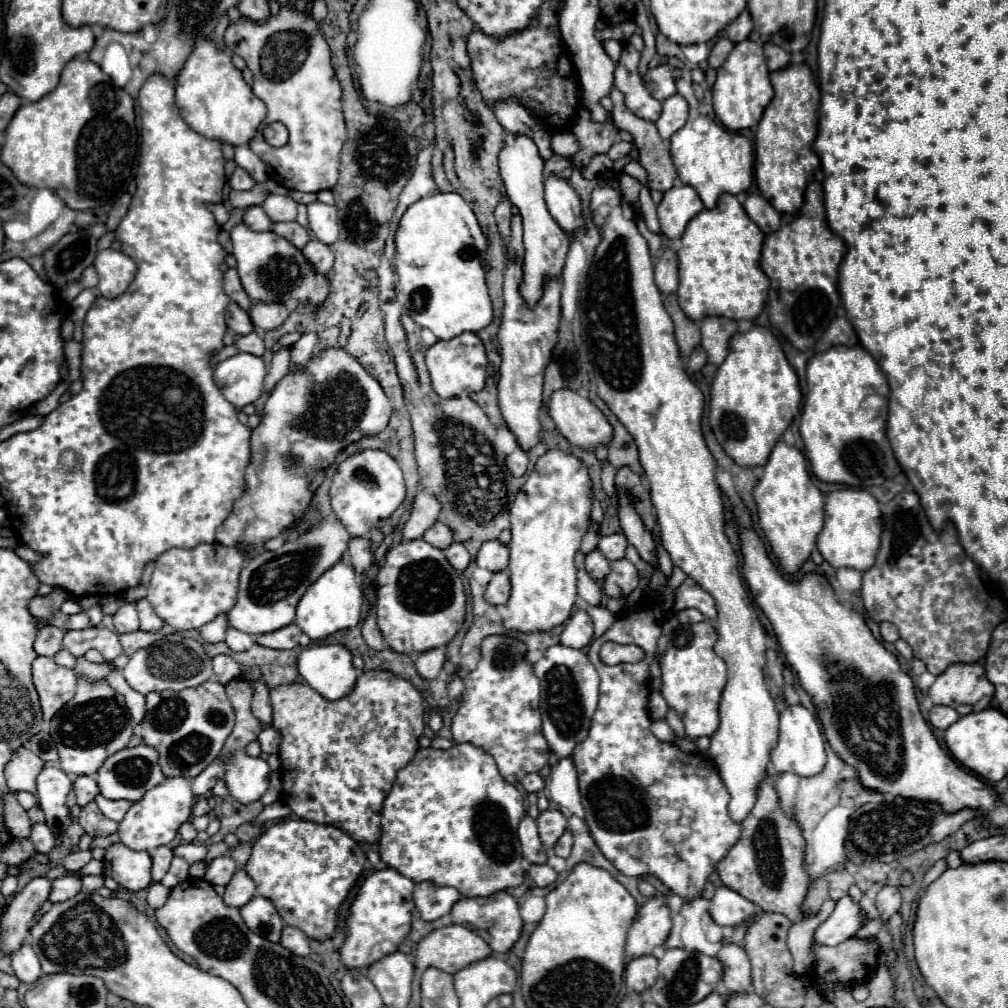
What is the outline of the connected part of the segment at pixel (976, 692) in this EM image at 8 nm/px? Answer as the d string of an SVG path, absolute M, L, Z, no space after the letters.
M953 664L937 676L929 688L929 698L935 704L951 706L965 716L989 706L993 684L985 678L981 664Z

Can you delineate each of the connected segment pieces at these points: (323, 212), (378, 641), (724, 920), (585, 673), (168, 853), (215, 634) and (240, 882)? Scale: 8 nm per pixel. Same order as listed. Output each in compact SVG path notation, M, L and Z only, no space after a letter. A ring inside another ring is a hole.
M313 202L307 206L309 210L309 226L317 240L323 244L333 244L339 236L339 224L337 224L337 208L321 202Z
M367 616L365 622L363 622L363 638L367 642L369 648L373 650L385 650L385 642L383 642L383 636L377 628L377 622L375 622L375 616Z
M721 886L711 900L711 916L719 926L739 926L755 916L757 906L743 898L741 894Z
M551 646L539 662L533 666L537 678L541 680L541 716L543 716L543 734L549 742L549 748L559 758L573 754L573 748L587 738L591 716L597 708L599 678L597 670L589 662L583 650L567 646Z
M159 846L159 848L151 850L149 854L151 854L151 860L153 860L153 868L151 868L153 882L159 882L165 876L165 872L169 870L169 864L171 864L171 858L173 858L173 850L169 846Z
M219 614L215 620L211 620L209 624L205 624L201 628L201 636L205 642L221 642L221 640L225 640L227 628L229 628L227 614Z
M237 870L235 876L233 876L233 880L225 888L223 902L227 906L231 906L231 908L241 908L253 896L255 896L255 882L249 878L249 874L245 870Z

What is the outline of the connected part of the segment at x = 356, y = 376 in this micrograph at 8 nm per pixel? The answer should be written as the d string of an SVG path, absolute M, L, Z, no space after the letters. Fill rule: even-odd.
M345 348L315 350L305 366L291 368L269 394L265 408L267 412L263 410L261 424L251 436L251 462L245 472L247 488L217 530L219 544L235 546L251 556L253 552L261 552L267 540L279 536L309 508L317 486L323 482L325 470L335 462L337 454L363 436L383 432L393 412L391 400L385 396L381 384Z

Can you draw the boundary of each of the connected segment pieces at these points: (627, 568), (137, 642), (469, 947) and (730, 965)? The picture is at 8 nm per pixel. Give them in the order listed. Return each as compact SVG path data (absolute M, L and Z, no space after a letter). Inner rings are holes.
M615 560L611 562L611 574L605 578L605 594L609 598L621 598L631 594L639 584L639 576L637 576L637 568L627 560Z
M135 630L135 632L129 632L129 634L121 634L121 644L123 644L123 650L127 656L131 656L133 652L141 650L141 648L147 648L151 646L159 634L151 634L151 632L143 632L143 630Z
M445 926L445 928L433 930L431 934L427 934L419 942L419 948L417 948L417 956L415 956L415 980L413 980L413 1000L417 1000L419 980L421 980L421 974L423 974L425 968L435 966L435 968L439 968L443 972L455 974L455 972L463 970L465 966L469 966L473 962L479 962L479 960L485 960L489 956L493 956L493 950L489 948L489 944L483 938L479 938L473 930L465 928L465 926Z
M723 944L717 958L723 964L723 988L731 994L751 992L751 964L745 950L737 944Z

